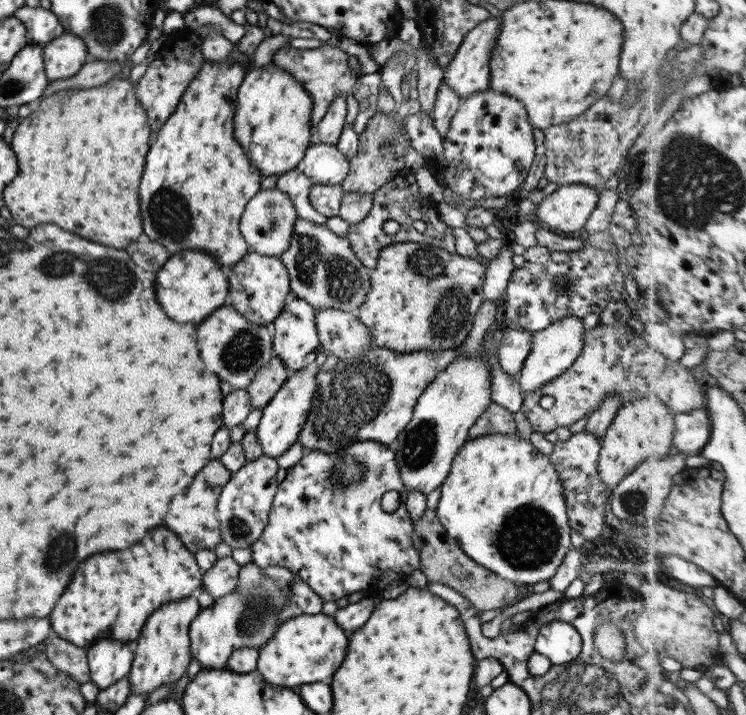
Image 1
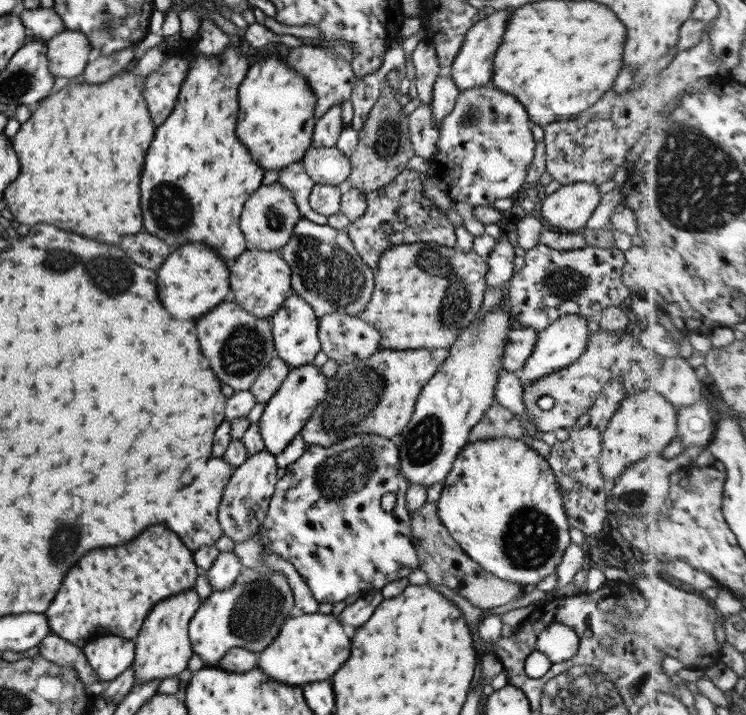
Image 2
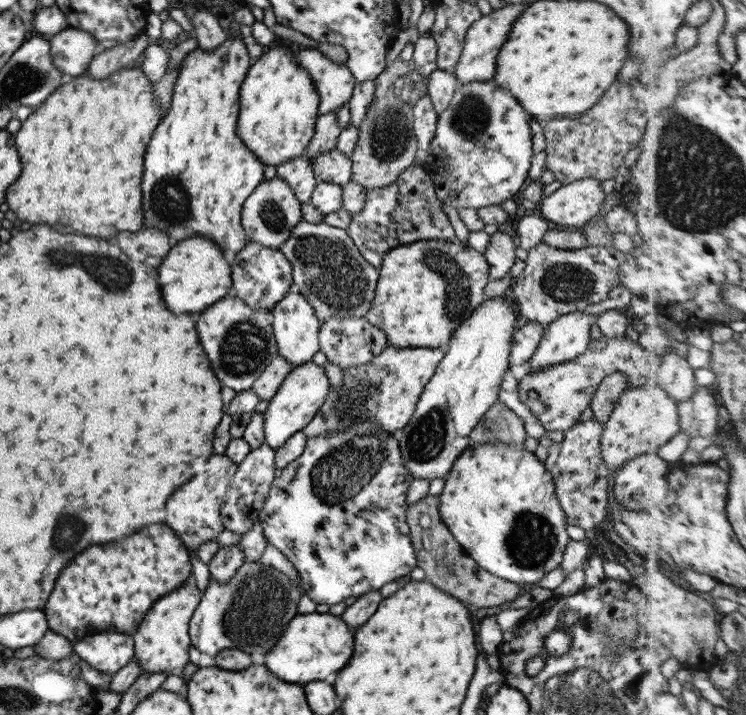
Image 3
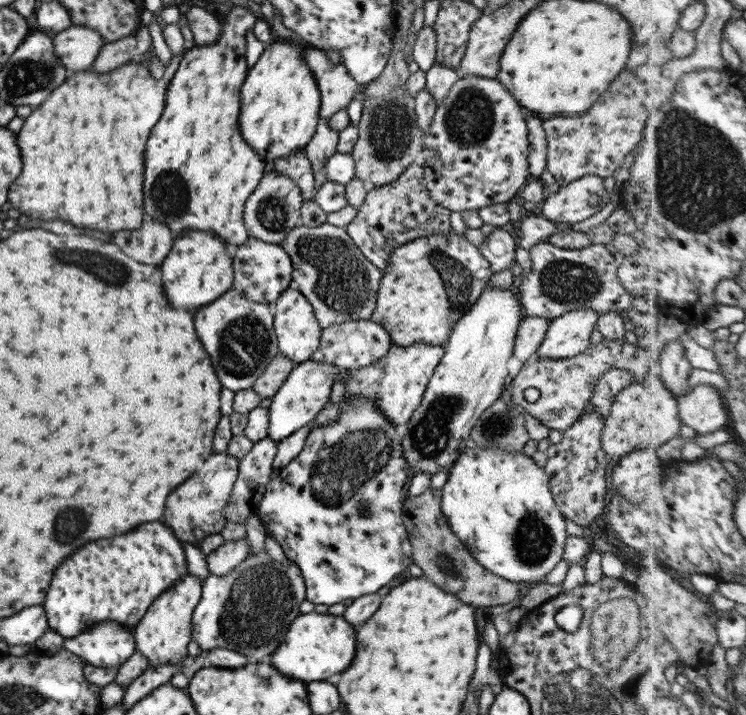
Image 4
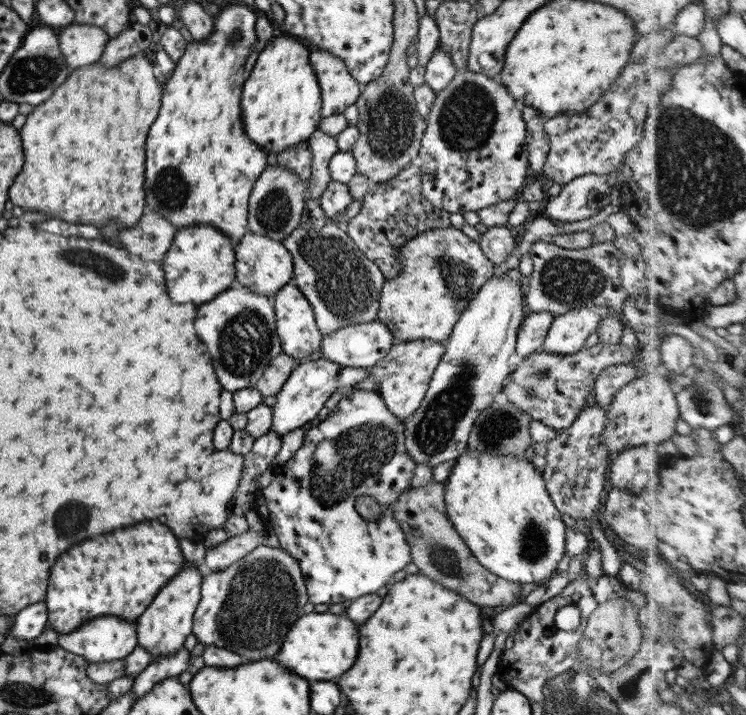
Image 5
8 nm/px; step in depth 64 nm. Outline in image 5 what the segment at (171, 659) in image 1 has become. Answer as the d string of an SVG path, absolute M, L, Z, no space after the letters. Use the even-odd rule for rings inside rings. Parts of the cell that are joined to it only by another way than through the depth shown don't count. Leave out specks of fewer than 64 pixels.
M185 562L184 568L160 588L148 608L145 608L133 624L137 645L149 652L152 660L161 656L173 656L183 648L185 639L191 633L192 614L200 600L201 580L202 571Z

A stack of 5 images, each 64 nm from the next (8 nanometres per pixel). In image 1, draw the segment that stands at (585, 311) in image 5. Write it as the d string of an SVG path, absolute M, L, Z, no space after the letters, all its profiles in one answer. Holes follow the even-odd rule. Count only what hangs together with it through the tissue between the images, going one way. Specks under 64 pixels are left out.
M567 316L567 318L557 320L557 322L543 328L542 331L531 332L529 353L527 353L521 370L516 376L523 396L535 392L537 388L547 384L555 376L563 374L567 368L571 367L571 364L574 364L583 348L583 335L583 322L575 316Z

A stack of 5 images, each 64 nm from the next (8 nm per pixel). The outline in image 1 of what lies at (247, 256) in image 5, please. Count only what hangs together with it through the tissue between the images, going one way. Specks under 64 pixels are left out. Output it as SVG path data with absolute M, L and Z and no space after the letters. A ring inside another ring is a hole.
M247 252L237 264L230 267L231 276L227 278L228 296L225 304L231 305L249 324L265 326L271 324L290 297L287 270L280 258L261 256Z

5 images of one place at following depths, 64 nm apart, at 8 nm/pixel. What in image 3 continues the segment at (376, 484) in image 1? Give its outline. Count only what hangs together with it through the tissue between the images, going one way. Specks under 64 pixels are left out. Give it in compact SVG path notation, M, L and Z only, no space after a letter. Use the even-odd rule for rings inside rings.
M369 418L351 420L349 426L345 426L337 434L321 434L321 436L306 438L302 453L281 469L279 477L272 480L269 494L267 494L258 516L259 526L263 530L263 538L266 544L271 544L273 548L277 548L293 565L299 576L304 595L312 599L315 605L326 604L330 606L340 602L343 603L343 600L348 597L357 598L369 592L379 591L384 584L409 575L417 565L415 553L409 540L409 527L405 522L406 492L411 481L411 476L407 474L407 470L403 466L398 442L395 440L394 434L387 434L385 430L375 426Z

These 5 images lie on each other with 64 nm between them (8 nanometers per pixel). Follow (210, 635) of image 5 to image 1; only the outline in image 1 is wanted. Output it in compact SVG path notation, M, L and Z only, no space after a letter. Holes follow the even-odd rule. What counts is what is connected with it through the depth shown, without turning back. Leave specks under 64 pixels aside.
M280 575L265 578L263 584L255 586L245 597L239 597L235 588L230 594L215 599L211 607L197 612L189 623L188 638L191 658L197 660L201 669L226 670L225 662L235 648L259 648L271 639L280 624L277 615L286 600L278 590Z

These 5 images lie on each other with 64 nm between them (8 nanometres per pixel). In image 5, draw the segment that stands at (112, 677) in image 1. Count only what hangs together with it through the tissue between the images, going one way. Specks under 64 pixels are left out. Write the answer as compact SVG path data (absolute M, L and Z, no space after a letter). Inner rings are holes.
M100 615L98 619L89 620L67 635L57 636L57 645L72 655L77 655L81 661L88 663L110 663L113 660L124 659L137 646L133 622L121 620L117 616Z

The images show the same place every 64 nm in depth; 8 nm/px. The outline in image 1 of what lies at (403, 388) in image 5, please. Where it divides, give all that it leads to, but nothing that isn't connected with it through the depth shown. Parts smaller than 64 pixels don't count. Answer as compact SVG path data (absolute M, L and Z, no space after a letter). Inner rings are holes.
M373 346L357 359L338 360L329 372L315 370L319 391L315 393L315 398L311 399L307 418L298 434L303 451L319 450L329 454L335 449L353 444L355 440L371 440L385 446L390 445L410 421L413 407L423 389L447 368L455 356L455 349L403 353Z

